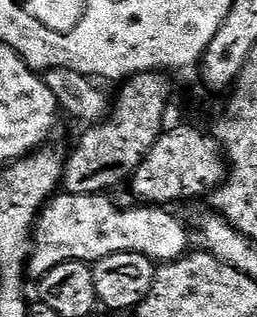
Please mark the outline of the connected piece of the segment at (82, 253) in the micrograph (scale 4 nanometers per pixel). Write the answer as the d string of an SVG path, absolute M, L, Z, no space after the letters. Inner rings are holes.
M58 194L45 204L33 232L33 253L27 268L28 274L34 277L46 275L55 265L64 263L94 264L98 259L111 257L115 253L139 253L156 261L158 264L171 263L180 259L190 250L189 235L185 227L172 215L172 210L156 205L133 205L137 207L116 207L109 200L108 194L71 195Z

